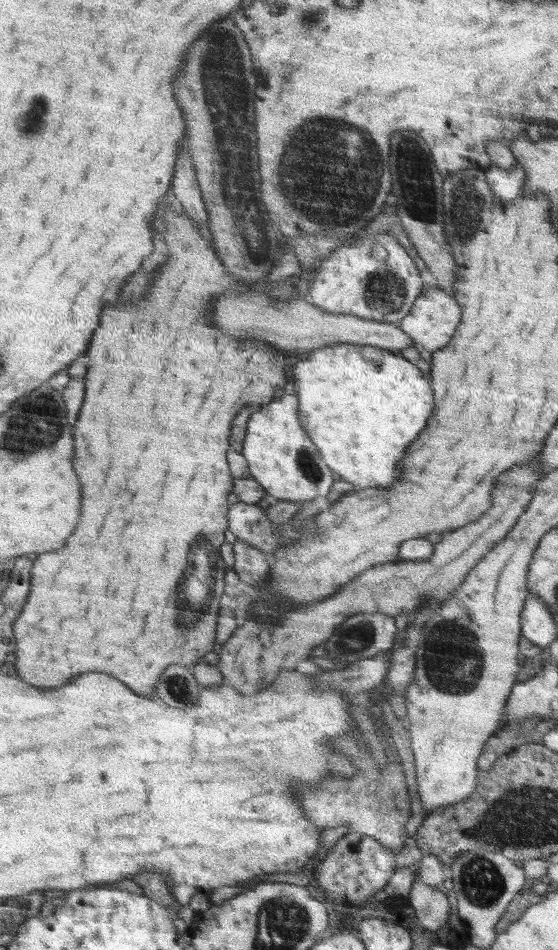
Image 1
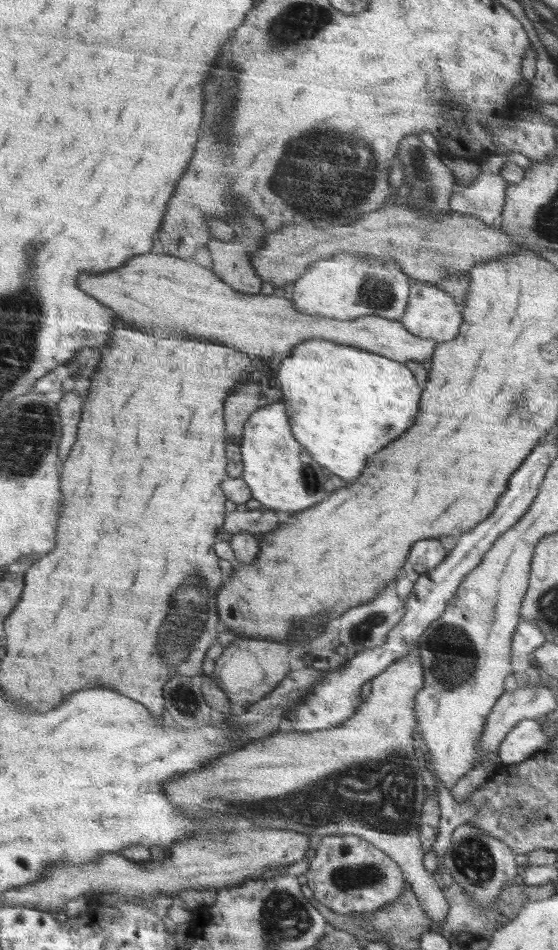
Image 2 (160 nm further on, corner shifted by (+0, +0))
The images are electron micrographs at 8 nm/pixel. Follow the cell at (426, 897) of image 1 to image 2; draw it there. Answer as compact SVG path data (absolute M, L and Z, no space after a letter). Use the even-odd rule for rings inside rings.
M419 650L411 651L407 656L386 668L382 675L374 677L371 693L366 697L362 708L354 717L330 730L311 730L310 732L277 731L271 736L248 743L240 752L224 754L214 764L204 770L190 772L168 784L168 796L180 806L188 816L202 818L212 812L228 816L244 816L248 822L260 829L280 829L302 833L306 837L327 837L330 835L361 836L370 844L377 846L398 861L405 879L434 924L446 922L449 904L443 890L438 888L434 876L422 866L422 846L418 840L418 822L422 804L429 788L422 783L422 773L414 754L412 734L419 726L417 712L414 712L414 700L425 685L425 672Z

